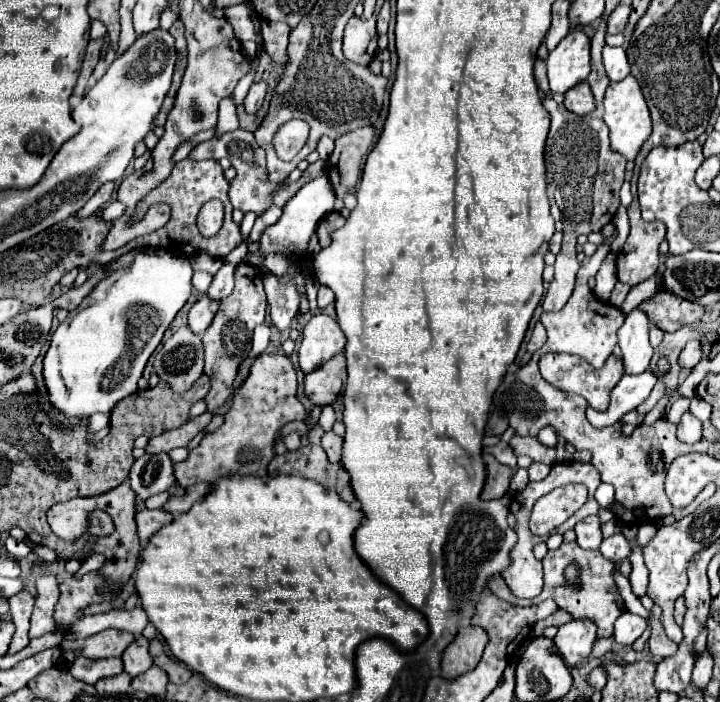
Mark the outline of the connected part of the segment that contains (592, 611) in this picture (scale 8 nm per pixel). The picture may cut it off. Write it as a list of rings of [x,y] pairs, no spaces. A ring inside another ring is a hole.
[[[577,541],[573,543],[561,543],[561,547],[557,551],[549,551],[545,557],[543,557],[543,579],[545,579],[545,585],[543,585],[543,591],[541,595],[537,595],[535,599],[519,599],[511,593],[511,589],[507,587],[505,579],[503,577],[493,577],[491,579],[491,585],[489,589],[501,597],[503,601],[511,603],[515,606],[531,606],[541,603],[547,599],[553,599],[559,609],[567,611],[573,619],[581,619],[581,617],[589,617],[595,621],[597,625],[597,635],[599,637],[613,637],[613,623],[619,615],[625,613],[625,605],[623,605],[623,599],[619,595],[619,589],[617,589],[617,583],[615,583],[615,563],[607,561],[599,551],[585,551],[577,545]],[[575,563],[579,567],[579,575],[583,573],[583,577],[579,579],[579,589],[573,589],[567,581],[565,581],[565,569]]]

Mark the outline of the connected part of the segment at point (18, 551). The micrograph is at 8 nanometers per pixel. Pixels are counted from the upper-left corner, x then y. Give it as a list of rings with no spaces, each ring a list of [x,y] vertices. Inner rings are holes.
[[[7,537],[7,541],[5,541],[5,549],[17,559],[19,555],[27,555],[27,553],[31,553],[32,545],[30,543],[27,544],[27,541],[17,541],[17,539],[13,539],[13,537]]]

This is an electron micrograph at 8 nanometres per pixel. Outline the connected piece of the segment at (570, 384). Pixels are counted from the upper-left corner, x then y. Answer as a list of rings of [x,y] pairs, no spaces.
[[[547,353],[541,357],[539,361],[541,367],[541,375],[543,379],[547,379],[551,385],[563,389],[563,391],[571,391],[571,393],[579,393],[587,399],[589,407],[593,407],[595,411],[605,411],[609,405],[609,395],[611,389],[619,383],[619,377],[623,377],[625,369],[623,369],[623,361],[617,359],[615,355],[611,355],[605,363],[605,367],[601,369],[593,369],[591,365],[587,365],[587,361],[575,357],[575,355],[555,355],[555,353]]]

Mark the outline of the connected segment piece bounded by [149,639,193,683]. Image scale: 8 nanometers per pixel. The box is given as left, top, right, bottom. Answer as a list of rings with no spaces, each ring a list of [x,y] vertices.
[[[153,639],[153,641],[151,641],[149,653],[151,653],[151,657],[153,657],[153,663],[159,665],[163,671],[167,671],[171,683],[187,683],[187,681],[191,679],[193,671],[191,671],[187,665],[183,665],[181,661],[169,657],[169,655],[165,653],[163,643],[161,643],[159,639]]]

